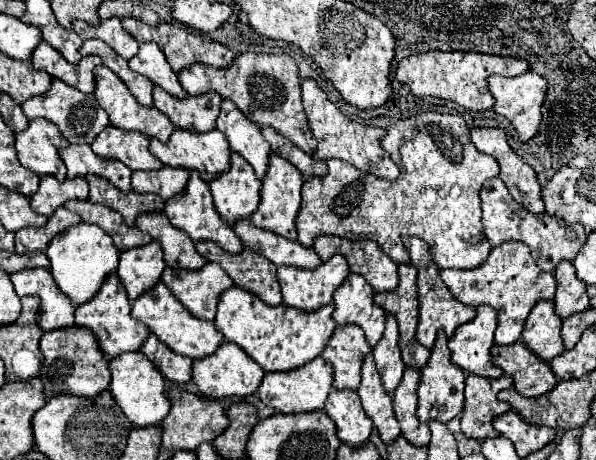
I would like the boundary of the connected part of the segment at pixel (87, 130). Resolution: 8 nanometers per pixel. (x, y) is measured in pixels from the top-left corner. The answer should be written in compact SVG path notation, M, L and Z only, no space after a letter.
M52 80L52 88L46 94L26 100L22 104L22 112L28 120L46 118L56 124L70 144L92 144L94 138L108 126L108 114L96 102L96 98L92 94L82 94L76 88L66 86L62 80Z

